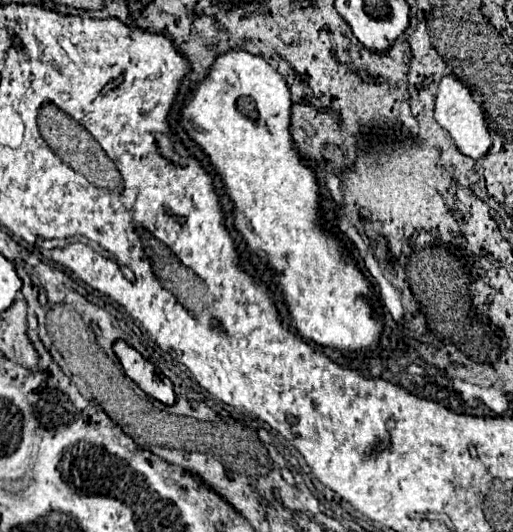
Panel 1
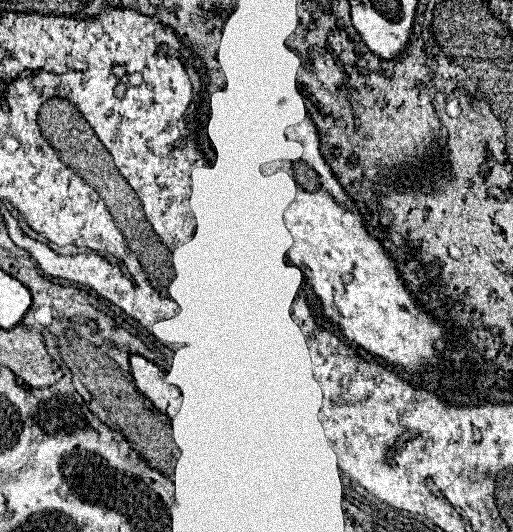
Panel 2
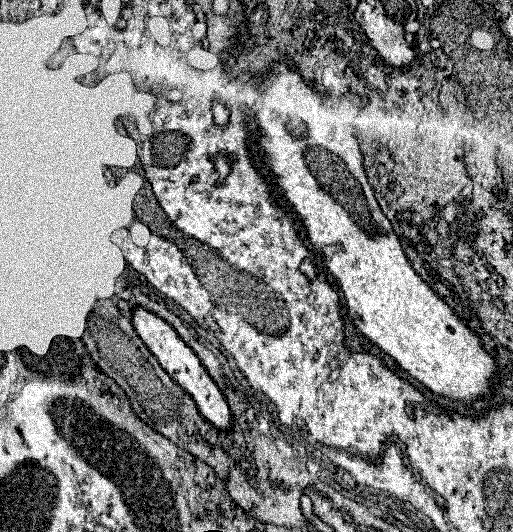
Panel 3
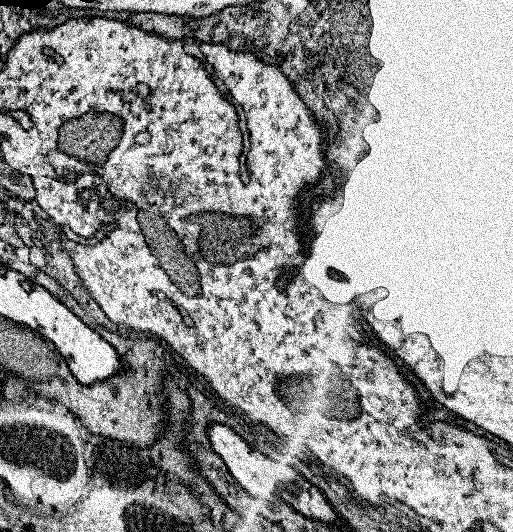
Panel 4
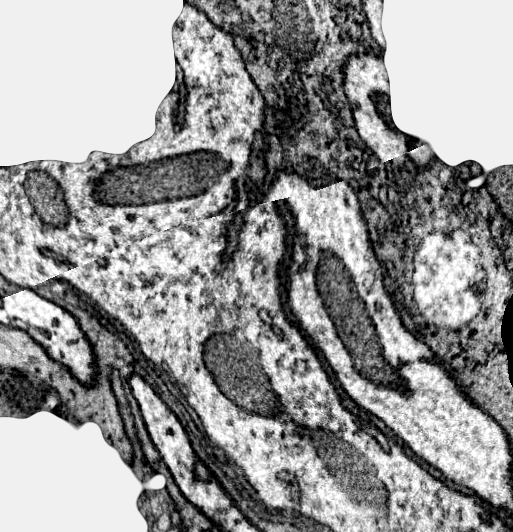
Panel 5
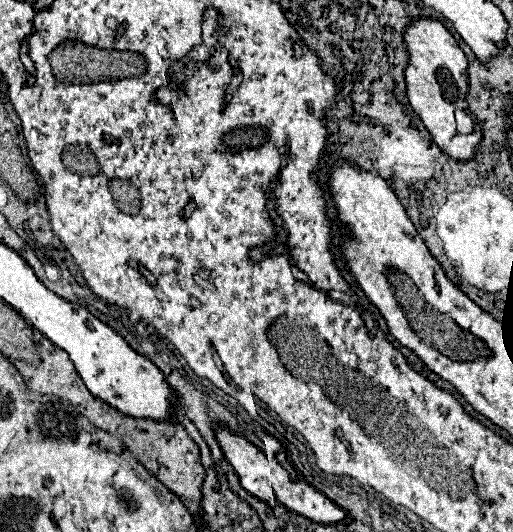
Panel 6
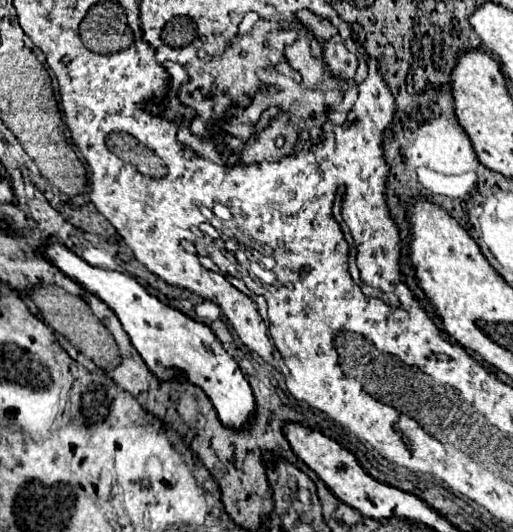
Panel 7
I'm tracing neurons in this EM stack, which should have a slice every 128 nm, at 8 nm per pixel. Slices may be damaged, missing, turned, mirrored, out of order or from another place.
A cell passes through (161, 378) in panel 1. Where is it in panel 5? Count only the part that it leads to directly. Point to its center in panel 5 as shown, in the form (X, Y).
(165, 431)

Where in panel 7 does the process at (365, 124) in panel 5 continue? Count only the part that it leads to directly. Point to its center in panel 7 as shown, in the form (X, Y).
(483, 108)

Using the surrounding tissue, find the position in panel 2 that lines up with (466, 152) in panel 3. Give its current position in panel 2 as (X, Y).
(470, 157)

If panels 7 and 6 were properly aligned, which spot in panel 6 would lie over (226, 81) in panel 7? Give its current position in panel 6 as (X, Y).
(181, 78)

